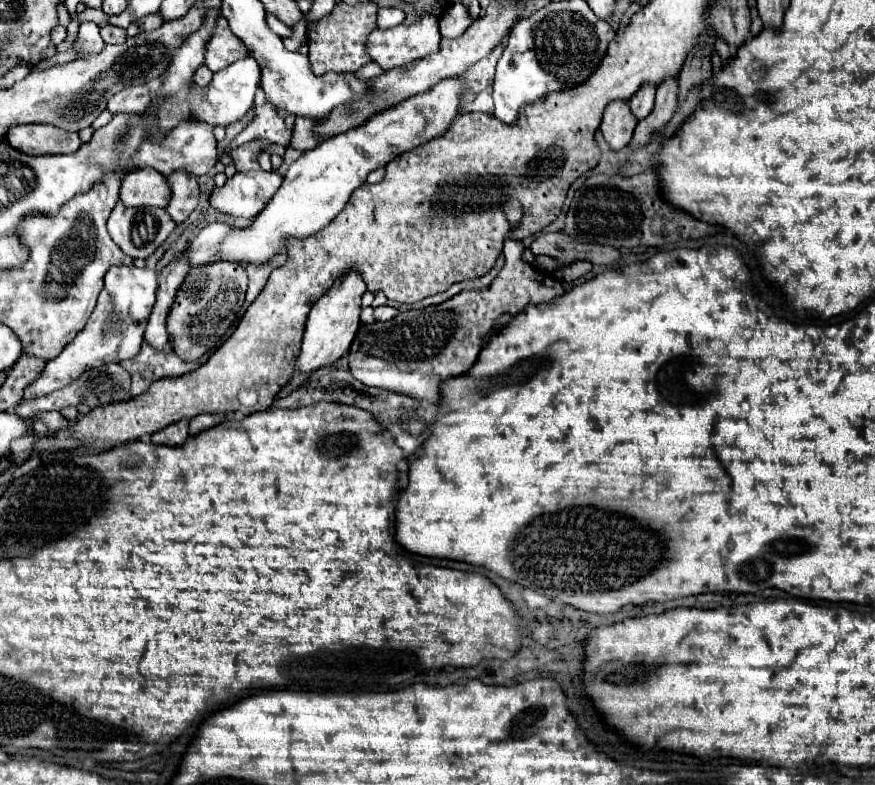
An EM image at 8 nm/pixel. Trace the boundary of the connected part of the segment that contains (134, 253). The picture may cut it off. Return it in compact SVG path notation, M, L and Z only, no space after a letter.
M118 202L108 218L112 240L132 258L148 258L174 228L164 208L126 208Z

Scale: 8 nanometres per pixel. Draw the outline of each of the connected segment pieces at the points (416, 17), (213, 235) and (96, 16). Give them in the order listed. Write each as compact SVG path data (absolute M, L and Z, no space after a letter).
M406 4L406 18L404 18L402 24L388 28L388 30L374 30L368 36L368 54L384 70L404 66L412 60L424 58L426 54L434 54L434 50L438 50L438 44L440 44L440 38L442 38L440 30L438 30L438 20L440 20L440 14L436 14L434 10L418 14L418 10L412 4Z
M214 222L214 224L208 224L206 228L202 228L200 234L190 242L188 250L184 252L184 258L188 260L188 266L194 268L194 266L208 264L214 258L214 254L218 252L220 242L224 240L224 236L230 230L232 230L232 226L222 224L222 222Z
M87 7L84 12L76 13L76 20L79 23L92 21L98 24L99 27L102 27L108 24L108 15L106 15L101 8L94 9Z

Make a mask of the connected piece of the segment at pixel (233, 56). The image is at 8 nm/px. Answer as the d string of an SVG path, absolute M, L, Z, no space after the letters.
M220 16L216 20L214 36L208 42L208 46L206 46L206 66L212 72L218 72L218 70L230 66L236 60L246 58L246 56L242 56L242 52L244 52L242 40L232 34L226 18Z

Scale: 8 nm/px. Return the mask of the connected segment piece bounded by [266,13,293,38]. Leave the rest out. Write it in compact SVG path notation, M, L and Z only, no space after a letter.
M270 13L266 15L266 22L269 28L281 38L287 38L293 34L293 30L288 28L283 22L280 22L276 16L272 16Z

